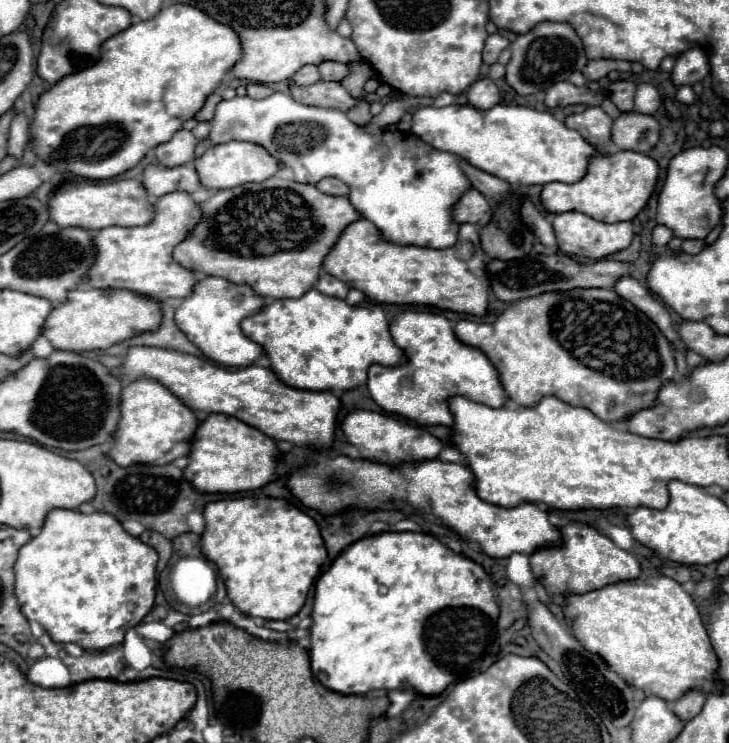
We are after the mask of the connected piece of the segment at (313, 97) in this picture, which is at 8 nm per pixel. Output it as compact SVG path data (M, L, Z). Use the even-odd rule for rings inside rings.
M316 82L312 86L290 86L290 96L300 104L320 106L320 108L336 108L350 110L354 106L354 98L344 90L340 82Z

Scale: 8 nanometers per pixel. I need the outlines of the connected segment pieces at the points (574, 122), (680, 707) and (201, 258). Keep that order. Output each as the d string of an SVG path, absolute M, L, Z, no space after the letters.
M598 106L586 108L584 114L572 114L566 120L566 126L572 130L578 130L588 144L592 144L596 150L606 148L612 144L610 140L610 128L612 128L612 118Z
M698 688L688 690L682 698L678 698L674 702L674 712L678 716L682 716L684 722L686 722L686 720L690 720L690 716L696 716L702 710L704 700L706 700L706 694L702 690L698 690Z
M272 176L260 184L242 184L230 190L218 190L200 204L200 220L188 232L188 238L174 248L174 260L188 270L220 276L232 284L248 284L262 298L300 298L308 292L322 270L322 260L336 244L342 230L358 220L358 212L346 196L326 196L312 184L298 184Z

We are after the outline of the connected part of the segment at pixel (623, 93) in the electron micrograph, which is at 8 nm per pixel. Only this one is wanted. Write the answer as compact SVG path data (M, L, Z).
M618 80L608 86L608 98L620 108L620 112L634 110L634 92L636 92L636 84L628 80Z

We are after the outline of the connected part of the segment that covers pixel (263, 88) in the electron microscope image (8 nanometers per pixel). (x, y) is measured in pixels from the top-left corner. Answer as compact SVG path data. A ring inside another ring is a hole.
M248 84L246 90L248 90L248 96L250 96L250 98L266 98L266 96L270 96L270 94L274 92L274 90L272 90L270 86L266 86L266 84Z

